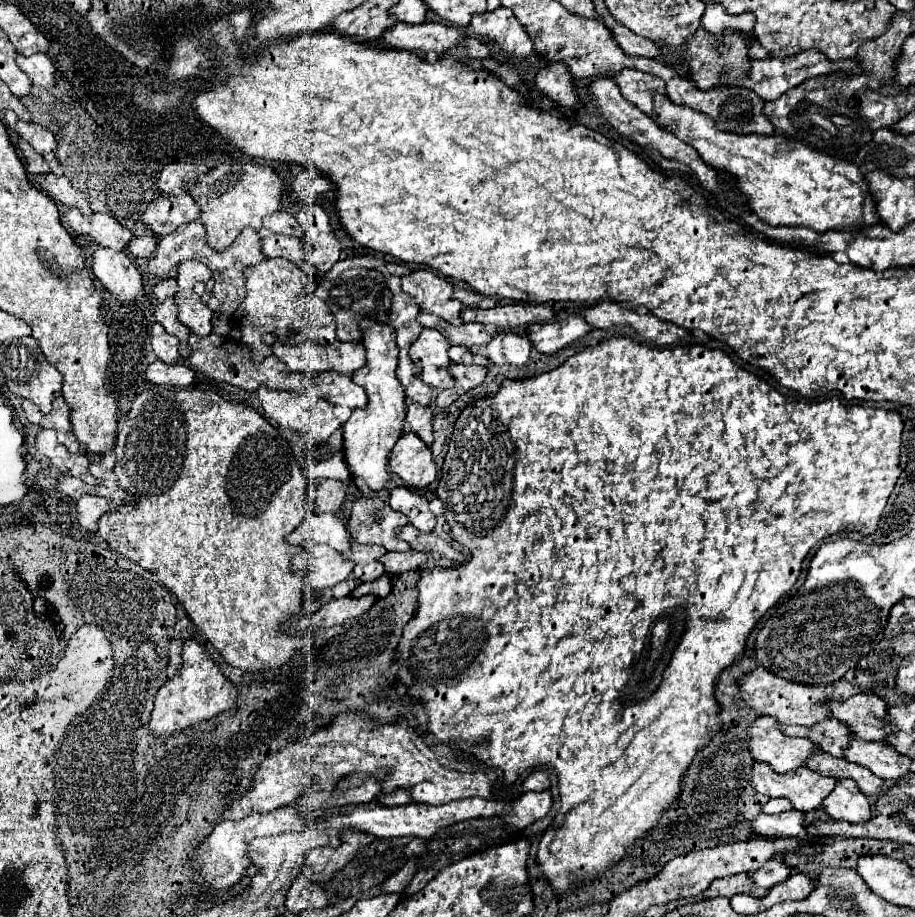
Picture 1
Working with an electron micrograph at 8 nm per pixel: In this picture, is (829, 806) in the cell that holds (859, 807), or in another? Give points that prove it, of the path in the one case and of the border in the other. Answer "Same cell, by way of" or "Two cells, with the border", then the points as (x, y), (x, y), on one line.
Same cell, by way of (851, 812)

